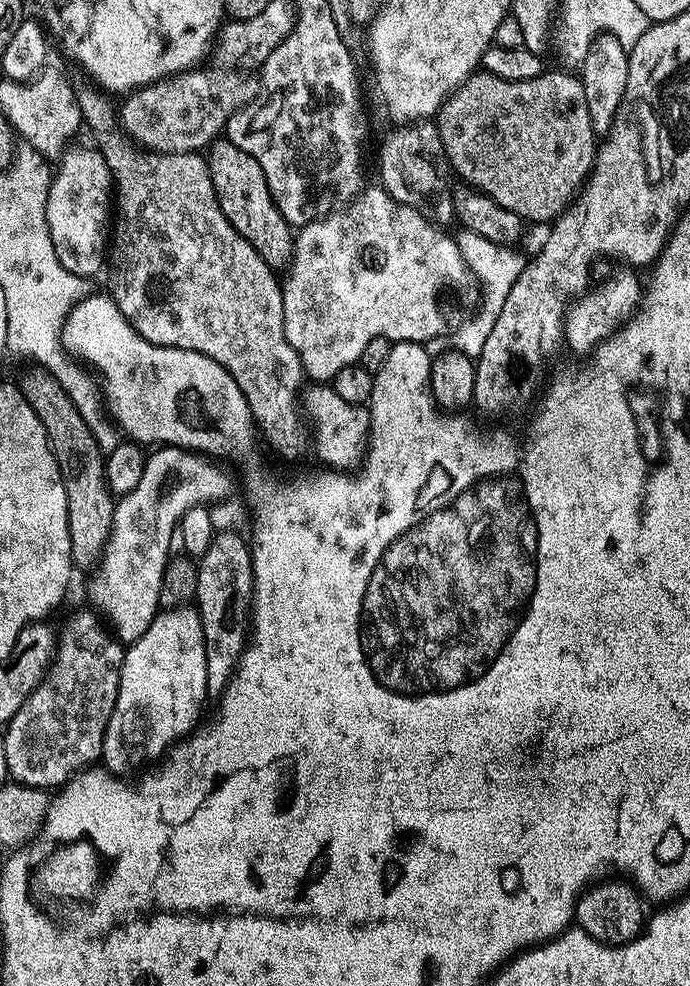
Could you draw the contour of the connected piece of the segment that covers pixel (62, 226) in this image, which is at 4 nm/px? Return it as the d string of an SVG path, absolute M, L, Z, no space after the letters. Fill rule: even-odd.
M69 147L59 157L58 167L55 169L50 186L50 194L46 198L46 222L50 230L50 238L54 242L54 250L62 266L70 270L70 274L92 278L92 275L106 264L106 249L110 244L110 225L114 220L114 181L106 166L106 158L100 151L95 147L74 147Z

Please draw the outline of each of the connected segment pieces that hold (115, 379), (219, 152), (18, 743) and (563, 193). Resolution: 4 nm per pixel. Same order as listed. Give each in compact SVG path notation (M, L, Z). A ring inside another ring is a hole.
M94 294L83 303L76 304L65 324L65 341L77 357L85 356L80 358L87 361L93 369L102 370L102 388L107 403L112 404L116 420L124 427L124 432L128 435L125 437L129 441L141 446L179 446L217 461L244 460L255 454L258 427L242 390L238 390L238 382L234 382L230 373L206 354L151 344L129 326L128 319L121 314L120 307L111 295Z
M226 138L208 145L206 159L218 206L222 206L222 214L226 214L230 226L234 226L234 230L238 230L238 234L242 234L242 238L246 238L246 242L250 242L250 246L262 254L272 269L283 269L292 258L294 228L286 222L286 218L282 218L278 206L273 202L262 166L258 166L258 162L254 162L246 150L234 146L234 142Z
M95 611L76 612L58 628L52 663L22 706L3 729L2 742L6 746L6 766L9 777L25 788L59 789L69 777L95 765L104 754L104 735L114 710L120 689L120 671L126 651L125 645L102 623Z
M477 70L451 92L447 100L445 100L444 105L440 108L440 111L436 113L434 123L438 134L442 138L442 146L446 150L449 169L455 175L457 172L460 175L459 179L463 183L469 184L470 187L476 188L479 192L486 194L490 198L494 198L494 202L498 202L498 206L502 206L506 210L518 214L521 221L524 222L528 222L528 220L545 220L545 222L551 222L557 216L561 216L564 209L572 203L574 197L579 193L584 181L588 179L588 174L592 170L592 163L596 161L598 135L594 127L591 126L583 82L579 75L574 74L574 76L571 76L568 72L545 70L538 78L530 78L522 82L510 82L506 78L496 76L493 72Z

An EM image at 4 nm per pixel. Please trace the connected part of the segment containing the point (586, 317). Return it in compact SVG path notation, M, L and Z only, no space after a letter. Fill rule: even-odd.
M628 266L625 272L608 276L596 289L585 291L575 297L564 311L563 339L576 352L589 353L606 337L621 327L625 320L639 307L642 295L642 280L635 267Z

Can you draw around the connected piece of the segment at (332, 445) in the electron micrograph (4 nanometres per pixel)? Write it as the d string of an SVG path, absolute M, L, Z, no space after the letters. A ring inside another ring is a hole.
M324 382L307 385L300 396L303 415L314 424L316 436L312 440L317 456L327 467L344 470L350 468L363 455L369 430L371 411L361 404L345 402L337 392ZM311 419L311 420L310 420Z

